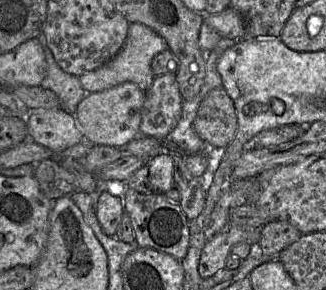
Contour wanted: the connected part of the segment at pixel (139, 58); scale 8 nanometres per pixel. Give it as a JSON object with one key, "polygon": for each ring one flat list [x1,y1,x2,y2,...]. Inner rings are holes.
{"polygon":[[130,23,122,49,101,67,78,77,79,81,87,93,106,90,124,82,134,83,145,92,151,87,155,78,151,67,152,59,166,49,168,44,155,31,140,23]]}

